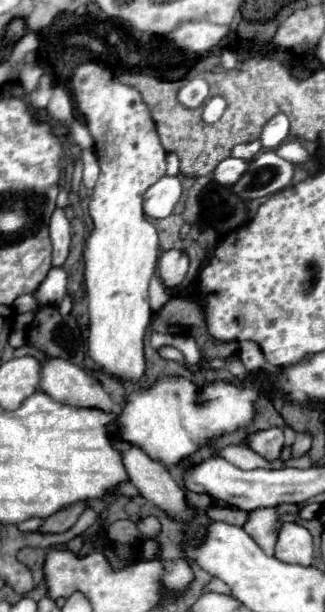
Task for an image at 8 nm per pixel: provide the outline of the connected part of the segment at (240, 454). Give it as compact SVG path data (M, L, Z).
M224 446L224 448L218 448L216 454L222 456L224 460L236 464L242 470L254 470L254 468L260 468L260 466L262 468L282 468L284 466L282 460L268 462L268 460L264 460L262 456L258 456L256 452L252 452L246 446Z

